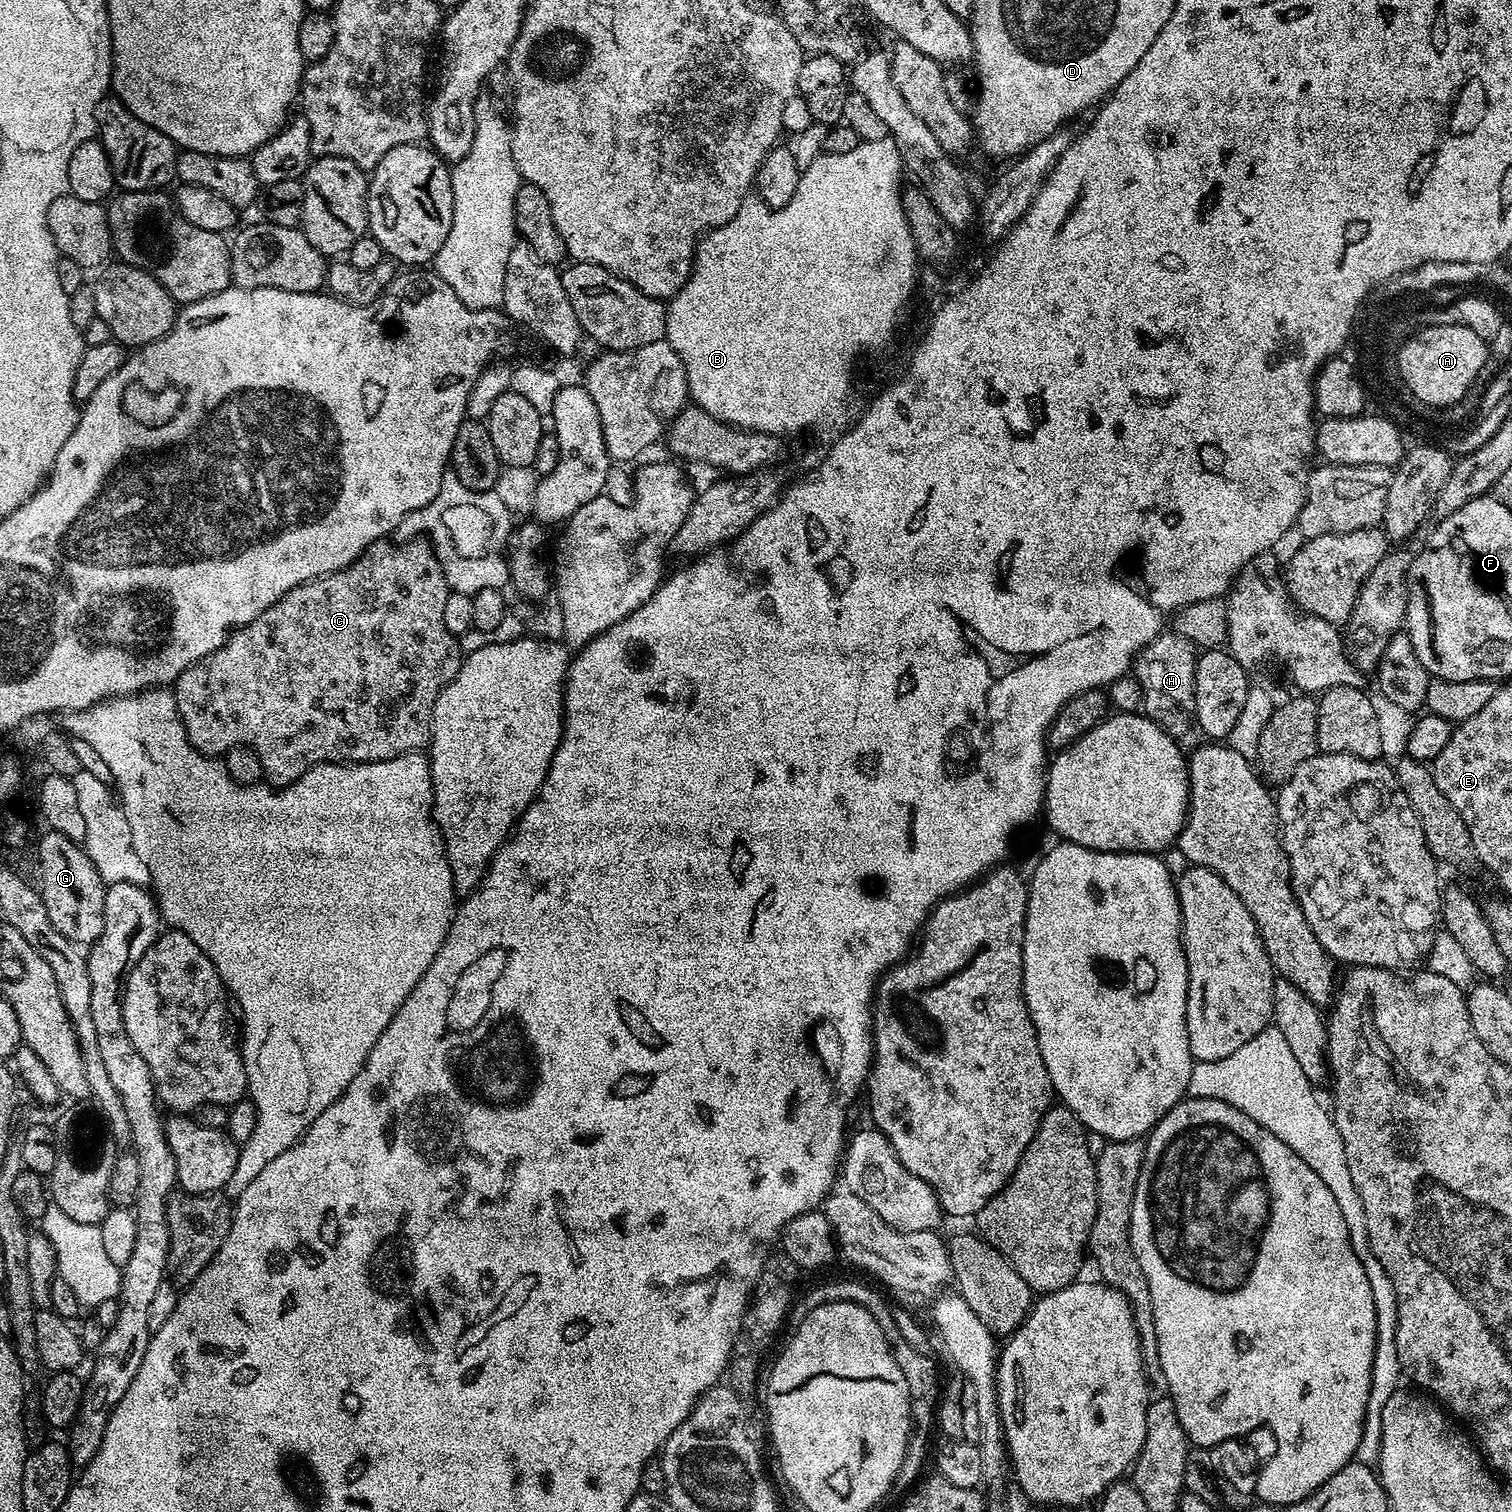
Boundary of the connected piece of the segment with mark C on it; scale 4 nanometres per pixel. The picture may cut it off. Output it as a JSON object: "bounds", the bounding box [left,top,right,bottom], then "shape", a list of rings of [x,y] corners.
{"bounds":[174,539,462,790],"shape":[[[391,539],[377,540],[367,548],[348,568],[321,576],[309,584],[287,592],[274,606],[270,606],[254,622],[244,624],[229,635],[222,647],[190,666],[179,676],[174,685],[176,709],[188,735],[188,741],[201,756],[223,757],[232,748],[251,748],[264,771],[263,779],[269,785],[283,790],[302,774],[319,764],[362,764],[370,760],[393,760],[407,752],[418,752],[429,747],[432,738],[432,711],[438,694],[453,680],[460,669],[462,655],[457,637],[446,628],[445,605],[450,589],[439,564],[412,560],[412,556],[400,544]]]}

